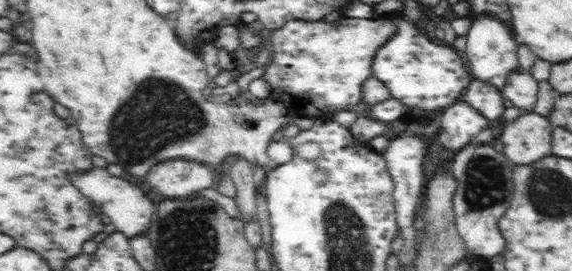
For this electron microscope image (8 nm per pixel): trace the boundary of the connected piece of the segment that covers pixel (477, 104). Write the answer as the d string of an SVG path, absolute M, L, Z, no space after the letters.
M473 78L464 90L460 100L469 103L471 107L477 109L484 117L499 119L505 107L505 97L499 87L491 84L491 81Z

